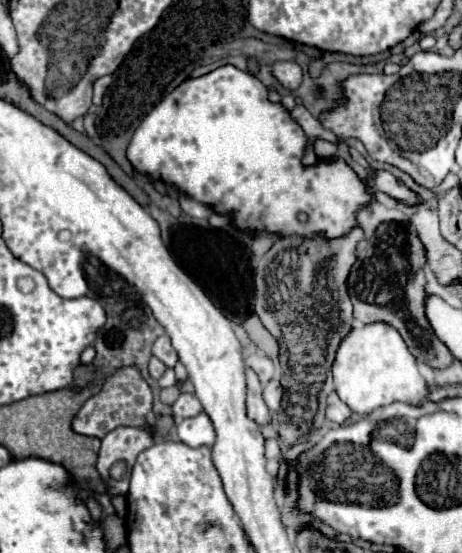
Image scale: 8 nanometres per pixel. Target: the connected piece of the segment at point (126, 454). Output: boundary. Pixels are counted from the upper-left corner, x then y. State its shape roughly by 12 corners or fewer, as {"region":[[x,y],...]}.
{"region":[[116,427],[102,439],[98,473],[108,495],[124,495],[128,479],[112,481],[108,469],[154,445],[148,427]]}

